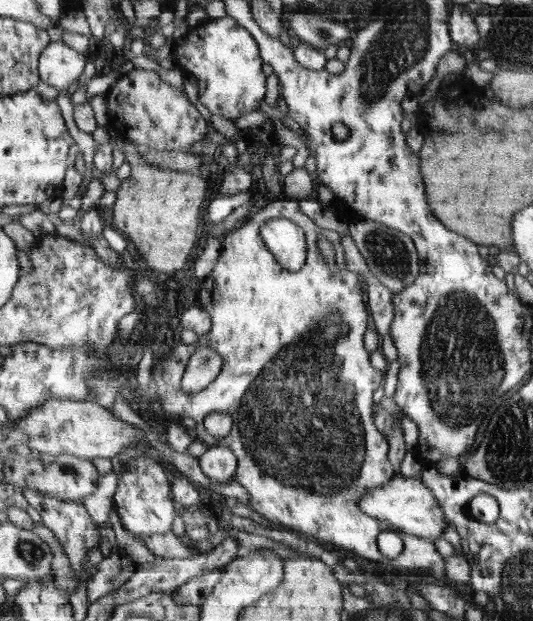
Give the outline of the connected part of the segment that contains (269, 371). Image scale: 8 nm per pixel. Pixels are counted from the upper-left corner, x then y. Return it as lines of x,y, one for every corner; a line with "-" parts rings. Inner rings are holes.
286,199
286,200
275,200
269,203
264,208
261,208
255,213
250,219
247,219
243,225
238,225
231,232
225,234
221,239
224,241
221,244
221,251
217,259
217,263
210,272
210,274
203,279
201,289
197,293
197,305
207,310
211,315
212,329
208,333
207,338
204,340
207,345
215,348
221,356
223,356
223,372
210,383
203,391
199,393
187,393
182,388
182,380
184,379
188,361
191,355
195,352
195,348
198,345
189,345
178,343
174,347
169,347
166,352
162,355
162,358
153,365
153,374
151,374
151,386
154,387
155,392
160,397
161,409
165,411
165,415
168,417
168,422
173,420
180,420
183,417
191,417
196,421
196,430
194,436
196,439
200,439
206,442
210,447
212,446
229,446
237,456
238,469
236,473
235,481
243,485
247,489
251,500
250,505
254,511
267,517
271,523
271,526
279,526
292,529
294,532
301,531
301,533
308,533
315,537
318,541
323,543
329,543
341,549
359,555
363,559
372,560
373,562
379,562
381,564
392,564
393,567
405,568
405,569
416,569
420,574
426,574
434,577
441,583
446,584
448,579
446,575
446,558
439,553
435,541
428,538
419,538
418,536
409,536
401,532
401,539
405,543
405,548
399,557
390,560
381,552
379,548
379,535
385,533
385,531
394,531
396,528
387,523
386,520
375,519
371,515
367,515
361,507
359,507
359,500
363,498
363,495
371,490
377,490
379,487
389,484
391,478
396,475
396,471
393,470
393,465
389,461
389,443
387,437
379,431
379,427
375,423
375,415
373,411
373,395
375,391
384,384
385,373
380,373
371,365
371,355
365,347
365,333
371,326
371,313
368,307
366,286
363,283
362,276
359,272
350,269
350,264
347,263
347,256
345,255
345,246
343,246
342,236
337,231
331,229
324,229
320,223
316,223
311,217
307,216
303,212
303,204
299,204
297,199
-
278,217
286,217
291,219
296,225
303,227
306,232
306,242
308,245
308,255
306,257
305,266
299,271
292,272
291,270
285,269
281,264
274,262
270,259
266,243
260,235
260,230
265,223
271,219
-
319,235
325,236
335,249
335,265
327,264
327,261
320,255
317,247
317,237
-
211,413
225,413
229,414
233,420
235,420
235,427
233,431
222,439
212,436
204,427
205,418

